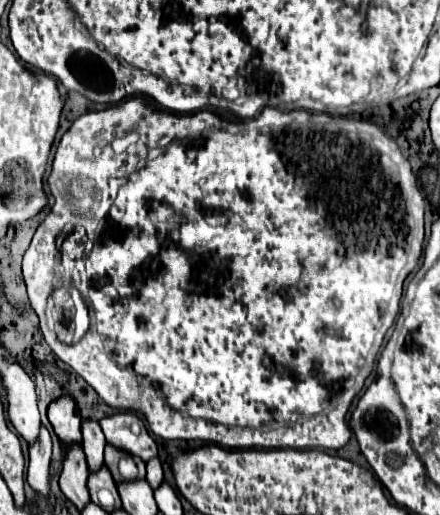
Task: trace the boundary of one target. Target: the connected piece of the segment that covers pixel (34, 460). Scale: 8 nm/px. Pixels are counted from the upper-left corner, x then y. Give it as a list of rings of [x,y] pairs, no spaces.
[[[41,425],[41,433],[35,443],[29,447],[29,467],[27,481],[39,493],[49,493],[49,463],[51,463],[51,435],[45,425]]]

